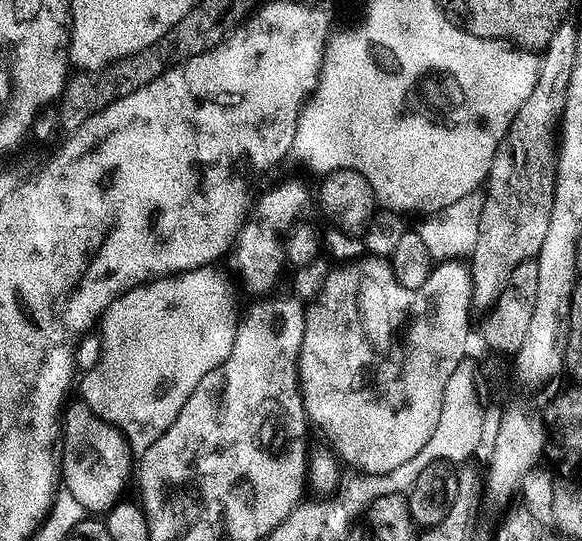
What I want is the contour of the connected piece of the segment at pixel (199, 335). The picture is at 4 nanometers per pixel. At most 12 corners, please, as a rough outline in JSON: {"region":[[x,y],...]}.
{"region":[[213,266],[125,292],[80,395],[144,454],[238,338]]}

